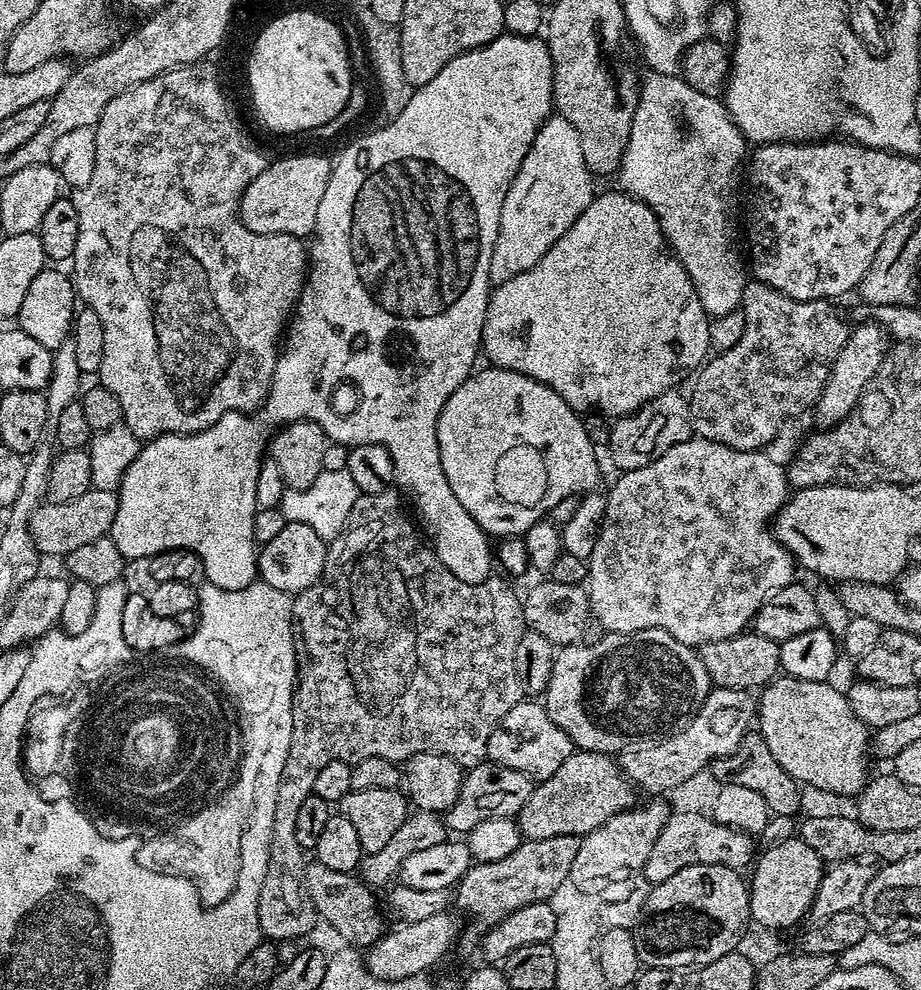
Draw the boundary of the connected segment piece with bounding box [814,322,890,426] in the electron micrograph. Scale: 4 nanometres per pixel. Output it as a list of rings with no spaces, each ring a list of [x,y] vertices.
[[[860,322],[849,331],[846,346],[842,346],[830,370],[826,386],[814,405],[814,413],[816,412],[817,418],[821,420],[821,425],[834,425],[846,414],[850,414],[850,410],[854,410],[858,398],[866,390],[874,374],[878,374],[878,366],[882,366],[889,347],[890,337],[879,324]]]

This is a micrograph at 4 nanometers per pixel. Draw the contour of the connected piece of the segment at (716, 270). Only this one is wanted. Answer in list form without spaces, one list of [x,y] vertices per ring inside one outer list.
[[[649,71],[647,75],[648,77],[645,75],[640,82],[640,104],[636,108],[636,113],[632,119],[628,145],[622,154],[622,162],[618,173],[618,179],[620,179],[619,187],[627,192],[629,196],[635,198],[635,200],[640,200],[646,206],[650,206],[650,210],[654,210],[654,214],[660,223],[660,228],[664,231],[664,239],[667,240],[668,247],[682,262],[686,274],[690,274],[690,282],[698,294],[698,302],[702,302],[702,306],[708,311],[709,317],[730,314],[743,305],[744,286],[746,283],[746,277],[744,277],[744,272],[746,276],[746,260],[742,255],[741,241],[740,244],[736,241],[736,200],[732,197],[736,192],[736,167],[740,163],[743,165],[746,160],[746,152],[744,156],[745,138],[738,130],[736,123],[730,118],[727,108],[717,97],[698,94],[698,90],[691,88],[679,75],[663,76],[653,71]]]

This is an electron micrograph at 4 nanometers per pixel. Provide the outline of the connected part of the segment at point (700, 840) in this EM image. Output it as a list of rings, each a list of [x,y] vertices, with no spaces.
[[[673,811],[666,826],[662,826],[662,834],[658,834],[654,842],[654,850],[650,850],[650,858],[646,858],[642,874],[649,885],[653,885],[666,882],[666,878],[674,878],[674,874],[678,874],[678,870],[686,870],[686,866],[726,866],[744,870],[753,863],[758,852],[752,840],[755,839],[749,833],[722,826],[711,815]]]

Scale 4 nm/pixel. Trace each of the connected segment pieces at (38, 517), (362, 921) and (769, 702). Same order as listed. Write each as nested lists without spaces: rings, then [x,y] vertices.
[[[92,488],[77,500],[57,504],[41,503],[36,513],[28,520],[28,533],[32,536],[34,546],[39,550],[41,557],[62,558],[70,554],[70,550],[78,550],[78,546],[94,542],[94,538],[109,535],[117,510],[116,492]]]
[[[315,862],[309,864],[305,872],[303,869],[302,879],[306,894],[316,908],[317,917],[323,923],[325,920],[348,943],[345,945],[364,950],[375,944],[386,931],[384,916],[380,913],[380,904],[372,893],[375,891],[353,873],[329,870],[326,866]]]
[[[783,674],[777,675],[776,679],[768,681],[758,696],[758,731],[766,746],[770,746],[770,754],[774,754],[778,766],[786,770],[790,779],[795,780],[797,785],[820,787],[822,790],[834,791],[839,795],[855,797],[864,788],[870,779],[870,729],[850,710],[850,702],[843,691],[840,692],[832,685],[832,682],[806,682],[802,678],[794,678]]]

